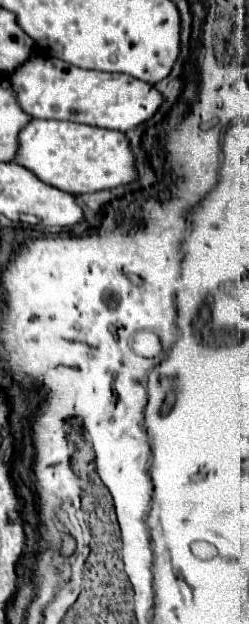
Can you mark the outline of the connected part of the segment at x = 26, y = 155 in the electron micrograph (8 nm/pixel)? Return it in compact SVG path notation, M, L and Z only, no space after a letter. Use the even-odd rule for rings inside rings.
M32 120L20 132L16 164L30 168L40 180L70 194L92 194L128 186L140 180L130 140L116 130L84 126L76 122Z

